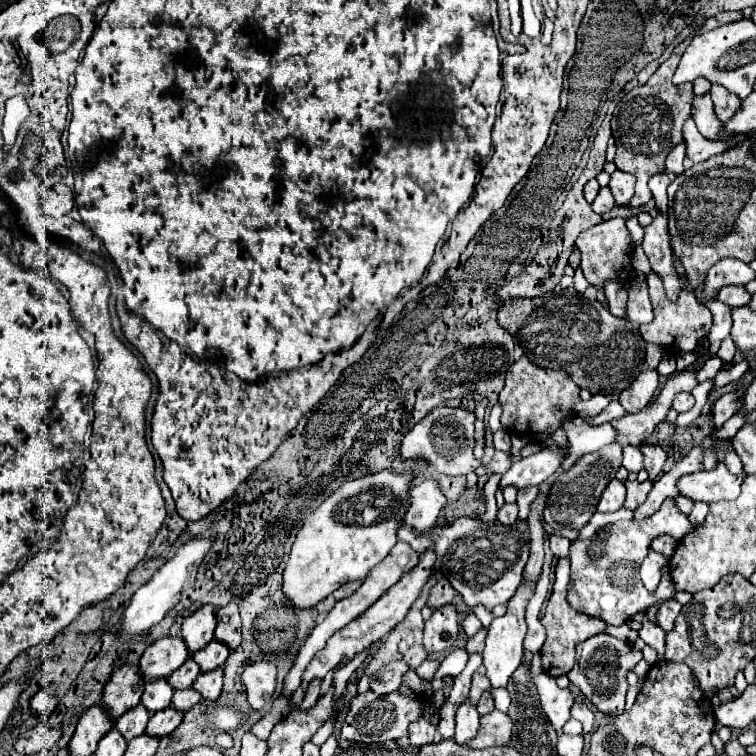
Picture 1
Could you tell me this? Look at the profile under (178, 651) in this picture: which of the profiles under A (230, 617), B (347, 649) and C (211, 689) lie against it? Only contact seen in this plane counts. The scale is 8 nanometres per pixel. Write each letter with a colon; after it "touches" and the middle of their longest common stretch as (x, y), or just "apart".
A: apart
B: apart
C: apart

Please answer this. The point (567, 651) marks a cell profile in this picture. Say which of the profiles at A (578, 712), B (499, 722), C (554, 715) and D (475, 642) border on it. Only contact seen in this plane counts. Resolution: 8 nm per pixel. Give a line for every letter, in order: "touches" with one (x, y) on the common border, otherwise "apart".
A: apart
B: apart
C: touches (549, 675)
D: apart

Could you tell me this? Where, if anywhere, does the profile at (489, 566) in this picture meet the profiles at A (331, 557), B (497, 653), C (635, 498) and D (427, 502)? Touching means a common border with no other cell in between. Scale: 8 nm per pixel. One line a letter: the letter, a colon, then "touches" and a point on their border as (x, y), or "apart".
A: touches (397, 532)
B: touches (514, 593)
C: apart
D: touches (415, 530)

